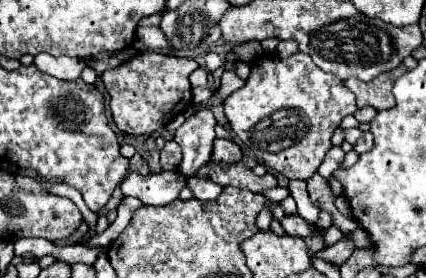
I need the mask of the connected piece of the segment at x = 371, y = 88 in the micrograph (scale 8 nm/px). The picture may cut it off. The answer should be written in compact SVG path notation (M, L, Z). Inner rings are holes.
M400 65L388 73L378 75L376 79L368 81L368 83L358 81L358 79L348 79L348 81L344 81L344 85L356 95L358 107L370 105L374 109L390 109L396 105L394 95L392 95L392 85L404 73L406 73L406 69Z

